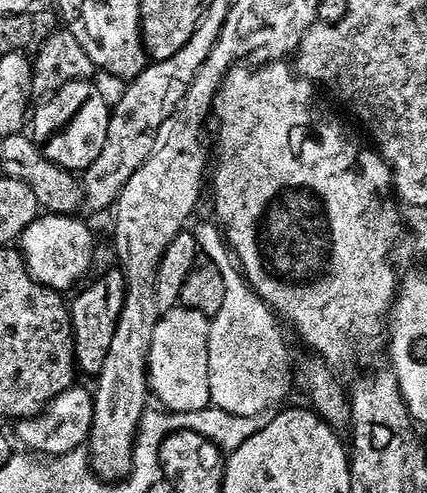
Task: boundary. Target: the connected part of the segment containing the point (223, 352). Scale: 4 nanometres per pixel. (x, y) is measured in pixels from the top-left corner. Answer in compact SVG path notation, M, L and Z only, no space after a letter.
M235 262L220 263L220 272L224 278L222 309L211 316L209 325L209 385L211 404L221 407L229 413L255 415L268 407L275 407L279 399L294 383L294 363L288 360L288 347L284 344L284 335L276 324L273 308L269 307L248 284L244 272Z

